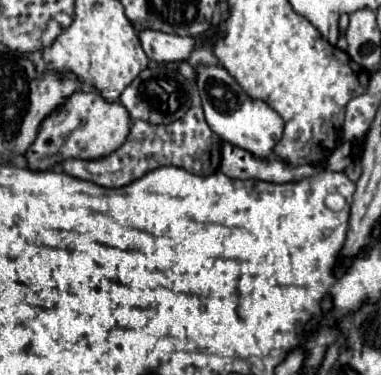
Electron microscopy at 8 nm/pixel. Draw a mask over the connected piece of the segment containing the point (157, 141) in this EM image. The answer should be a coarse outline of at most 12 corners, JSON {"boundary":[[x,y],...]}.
{"boundary":[[202,108],[154,126],[136,120],[98,160],[66,174],[122,188],[160,166],[198,176],[220,168],[222,142]]}

